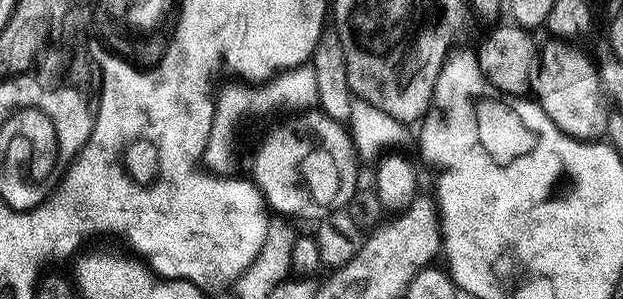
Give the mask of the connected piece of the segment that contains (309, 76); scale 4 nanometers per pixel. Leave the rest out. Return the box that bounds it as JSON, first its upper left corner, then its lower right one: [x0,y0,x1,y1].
[207,65,318,159]

